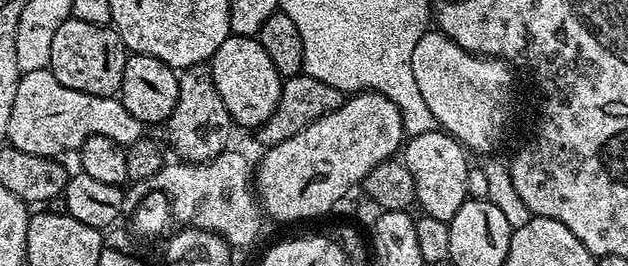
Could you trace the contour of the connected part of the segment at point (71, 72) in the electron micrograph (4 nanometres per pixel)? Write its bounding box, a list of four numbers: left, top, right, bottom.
[49,17,128,98]

